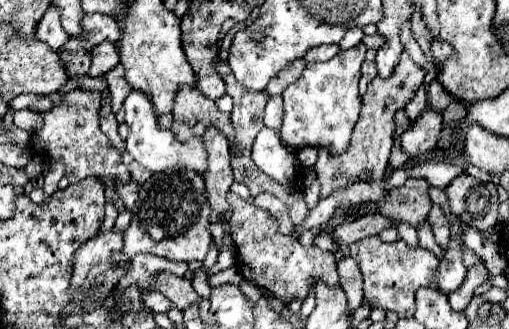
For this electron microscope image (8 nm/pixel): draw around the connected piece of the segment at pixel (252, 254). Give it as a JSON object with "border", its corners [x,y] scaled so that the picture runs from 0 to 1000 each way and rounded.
{"border":[[[452,584],[448,614],[456,632],[452,663],[452,711],[468,760],[468,809],[483,851],[499,857],[503,869],[534,888],[558,924],[574,906],[601,906],[613,851],[633,851],[640,863],[664,863],[660,833],[660,784],[621,748],[593,748],[585,723],[570,711],[554,711],[546,699],[542,663],[534,663],[523,638],[499,626],[495,608],[479,608],[468,590]]]}

